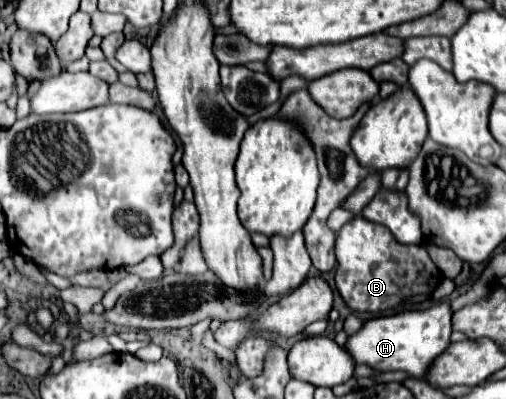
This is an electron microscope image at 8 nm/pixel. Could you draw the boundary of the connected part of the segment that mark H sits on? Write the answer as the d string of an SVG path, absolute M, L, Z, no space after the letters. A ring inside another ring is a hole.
M439 303L423 311L402 311L393 315L367 319L359 331L349 335L345 349L355 363L369 365L375 371L405 371L411 377L425 377L429 365L449 347L451 309Z

